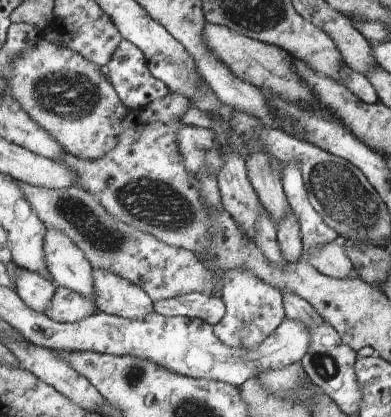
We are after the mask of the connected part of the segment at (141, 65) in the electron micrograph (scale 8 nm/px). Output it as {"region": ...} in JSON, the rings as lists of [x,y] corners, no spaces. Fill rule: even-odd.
{"region":[[[126,39],[120,41],[119,48],[106,65],[106,73],[130,110],[142,109],[173,92],[165,80],[151,73],[143,51]]]}

